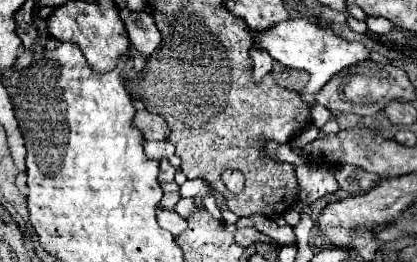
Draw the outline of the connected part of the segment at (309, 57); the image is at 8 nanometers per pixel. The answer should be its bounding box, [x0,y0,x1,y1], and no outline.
[253,18,369,108]

